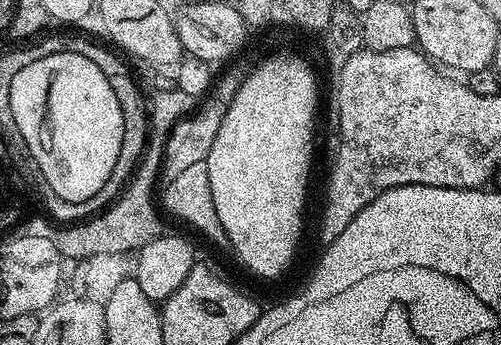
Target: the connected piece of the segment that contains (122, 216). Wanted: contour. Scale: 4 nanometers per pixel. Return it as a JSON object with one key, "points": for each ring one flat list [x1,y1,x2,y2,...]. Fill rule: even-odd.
{"points":[[174,84,167,88,160,88,154,97,155,110,149,118,148,145,144,157,140,160,135,174,129,183,120,192,119,196,99,214,93,214,83,224,73,225,73,230,65,232,58,238,61,255,72,257,72,260,81,260,90,256,128,256,139,251,141,246,150,244,150,240,160,237,160,214,158,209,158,182,162,174,162,159,164,157,164,142,168,134,180,119,192,113,198,105,198,99,182,92],[156,206,157,210,156,211],[132,250,132,251,131,251],[130,253,130,254,128,254]]}

